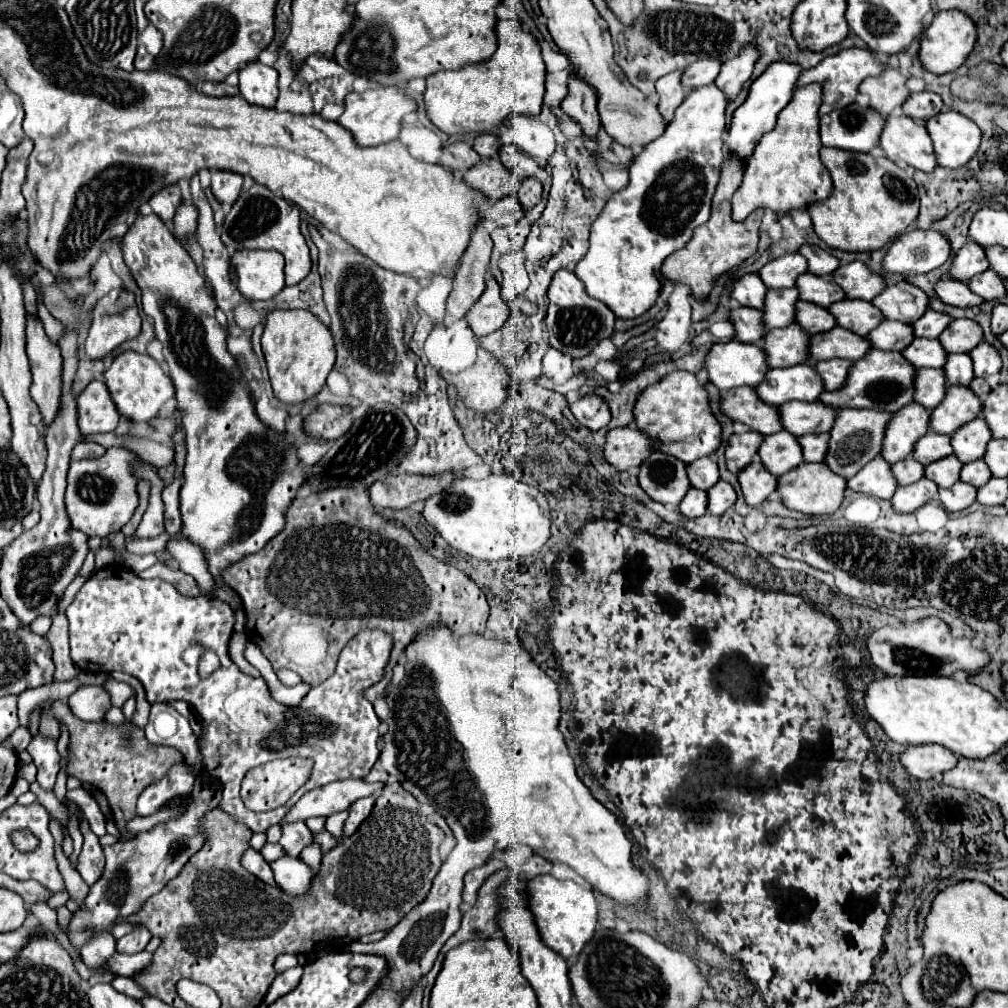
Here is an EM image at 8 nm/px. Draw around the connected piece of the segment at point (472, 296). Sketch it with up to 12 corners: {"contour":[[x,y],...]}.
{"contour":[[475,225],[459,261],[443,325],[465,317],[485,289],[493,241]]}

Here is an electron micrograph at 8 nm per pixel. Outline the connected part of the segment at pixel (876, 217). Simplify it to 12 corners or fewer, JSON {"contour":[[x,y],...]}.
{"contour":[[821,149],[833,193],[807,211],[841,251],[877,251],[919,213],[887,157]]}

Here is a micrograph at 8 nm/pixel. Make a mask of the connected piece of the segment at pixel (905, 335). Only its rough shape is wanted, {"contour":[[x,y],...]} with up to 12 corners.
{"contour":[[885,319],[867,335],[871,347],[905,351],[915,331],[907,323]]}

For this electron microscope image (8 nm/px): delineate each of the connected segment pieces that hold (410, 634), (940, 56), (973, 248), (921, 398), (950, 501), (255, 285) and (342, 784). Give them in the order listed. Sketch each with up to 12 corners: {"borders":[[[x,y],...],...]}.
{"borders":[[[367,489],[225,567],[249,641],[313,687],[359,631],[483,633],[489,603]],[[939,11],[923,31],[919,61],[959,69],[977,39],[959,11]],[[967,241],[957,251],[949,275],[969,281],[987,269],[985,249]],[[943,369],[917,371],[917,403],[937,407],[945,399]],[[957,481],[939,489],[939,499],[949,513],[963,511],[977,499],[977,489]],[[235,251],[231,275],[245,299],[285,287],[275,251]],[[363,779],[309,791],[283,821],[329,817],[371,795]]]}

